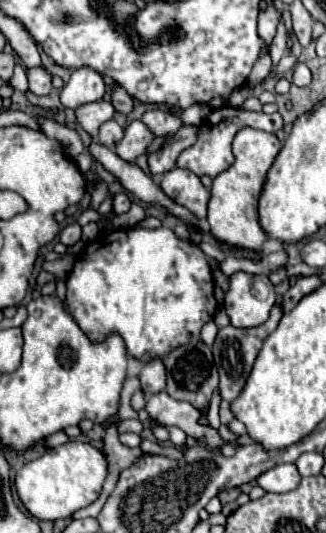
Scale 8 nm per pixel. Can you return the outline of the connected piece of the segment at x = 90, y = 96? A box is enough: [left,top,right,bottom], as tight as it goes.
[61,68,106,108]

